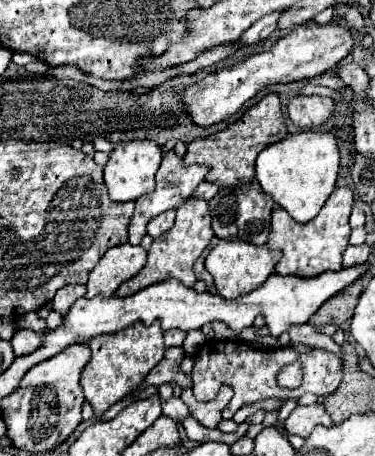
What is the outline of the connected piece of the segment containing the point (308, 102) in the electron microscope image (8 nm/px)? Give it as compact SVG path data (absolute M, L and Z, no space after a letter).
M295 96L289 104L289 118L303 130L321 126L331 118L333 102L327 96Z

